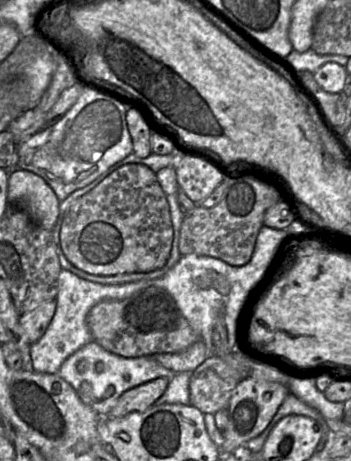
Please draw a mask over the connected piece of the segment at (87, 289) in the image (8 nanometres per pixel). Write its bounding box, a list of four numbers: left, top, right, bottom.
[30,269,148,374]

